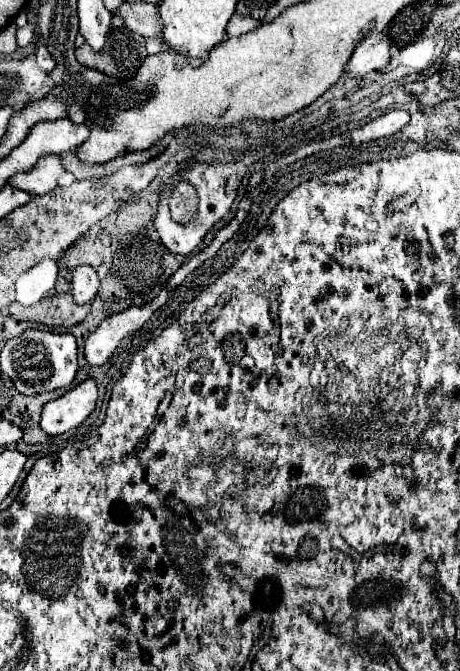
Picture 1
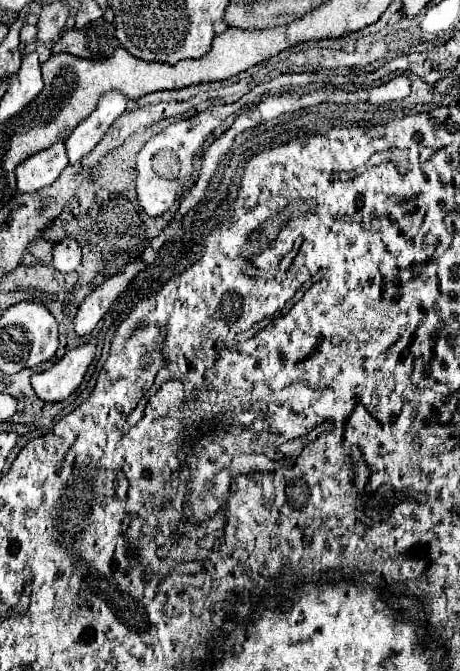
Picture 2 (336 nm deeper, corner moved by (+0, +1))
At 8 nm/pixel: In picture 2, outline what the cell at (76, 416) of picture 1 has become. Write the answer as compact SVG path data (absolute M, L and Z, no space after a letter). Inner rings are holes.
M86 343L68 349L62 359L58 359L48 371L32 375L32 387L42 401L64 401L72 391L76 391L84 379L84 373L94 359L94 345Z

